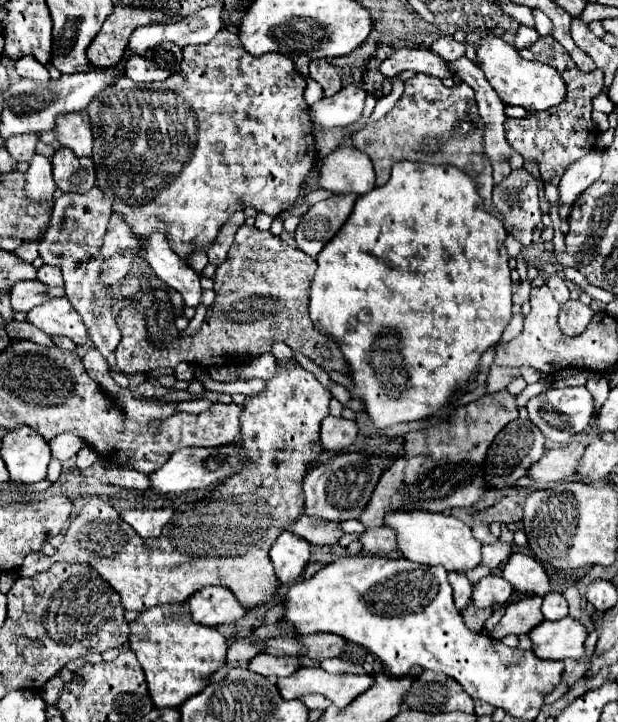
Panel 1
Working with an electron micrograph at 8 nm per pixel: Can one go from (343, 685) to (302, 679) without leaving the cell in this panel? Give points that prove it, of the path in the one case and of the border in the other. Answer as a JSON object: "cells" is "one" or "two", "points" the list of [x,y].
{"cells":"one","points":[[322,682]]}

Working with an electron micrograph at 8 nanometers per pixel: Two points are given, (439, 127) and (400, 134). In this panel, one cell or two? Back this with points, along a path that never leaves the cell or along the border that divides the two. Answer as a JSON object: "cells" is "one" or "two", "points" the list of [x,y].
{"cells":"one","points":[[419,129]]}

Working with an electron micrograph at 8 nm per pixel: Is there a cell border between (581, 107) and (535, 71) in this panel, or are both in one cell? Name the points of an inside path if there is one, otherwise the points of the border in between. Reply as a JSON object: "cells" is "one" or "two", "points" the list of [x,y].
{"cells":"two","points":[[518,50],[525,60],[542,62],[543,64],[553,66],[565,83],[565,99],[560,104],[557,104],[557,106],[542,112]]}

